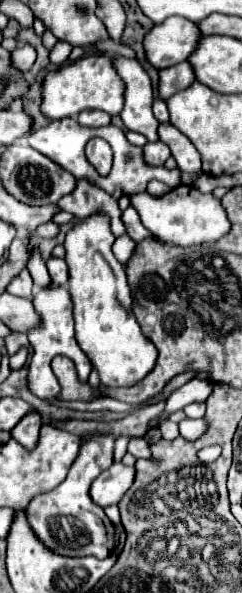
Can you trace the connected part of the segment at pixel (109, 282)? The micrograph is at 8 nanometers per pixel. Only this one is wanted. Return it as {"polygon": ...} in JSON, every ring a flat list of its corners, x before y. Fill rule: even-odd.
{"polygon":[[89,217,87,221,75,223,65,237,65,261,69,265,67,289,73,301,75,339,97,369,101,385,111,389,133,387,157,361,155,345,143,335,133,315,133,299,129,307,117,299,117,295,131,295,131,289,127,285,125,267,111,251,113,241,115,237,111,229,107,229,107,217]]}

